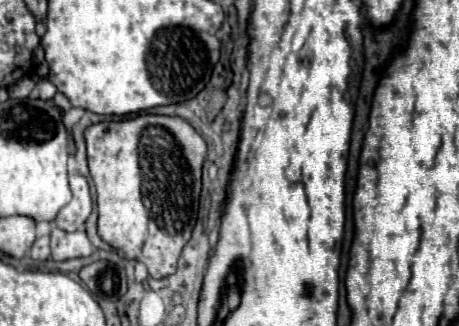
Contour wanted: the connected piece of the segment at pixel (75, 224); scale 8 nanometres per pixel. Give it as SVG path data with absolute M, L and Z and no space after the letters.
M70 174L70 190L72 200L58 212L56 218L56 226L66 232L80 230L92 212L92 198L86 178L80 174Z

